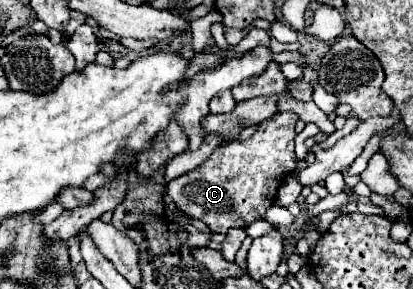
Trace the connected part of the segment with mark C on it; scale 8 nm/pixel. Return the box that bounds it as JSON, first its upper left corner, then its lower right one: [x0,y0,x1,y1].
[166,113,296,233]

